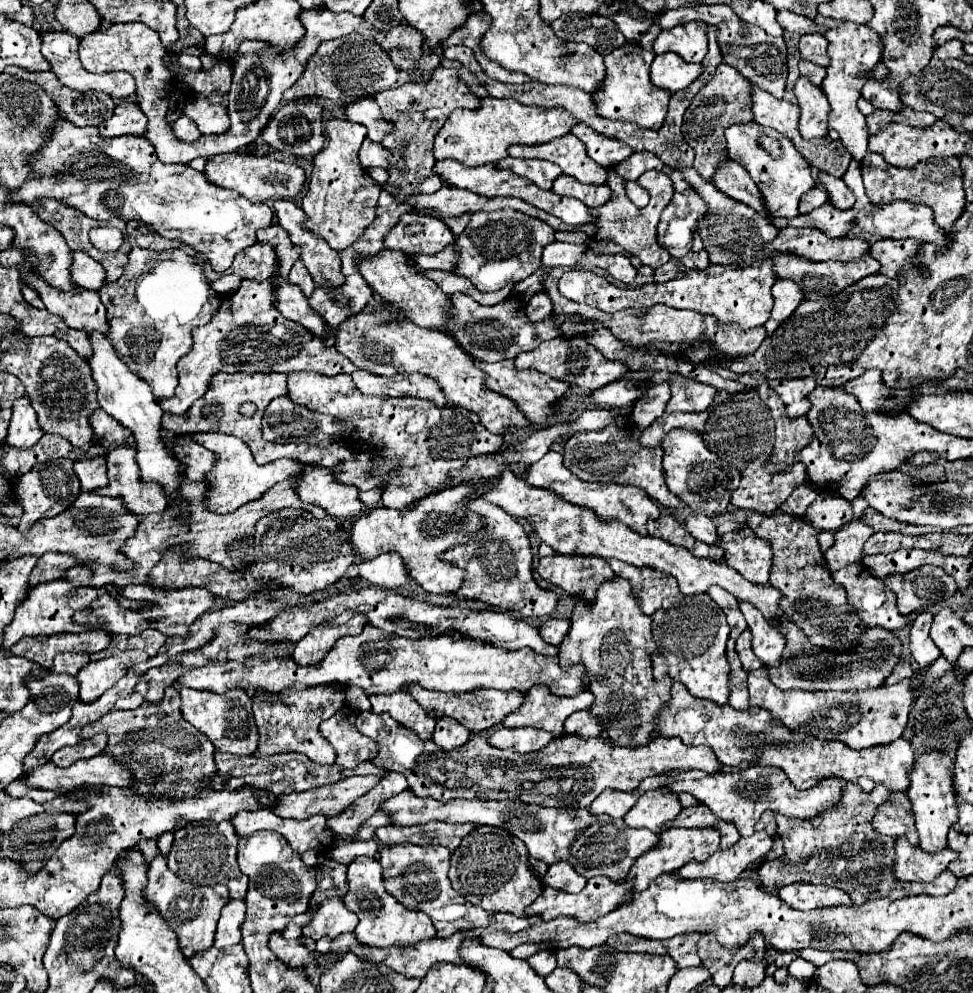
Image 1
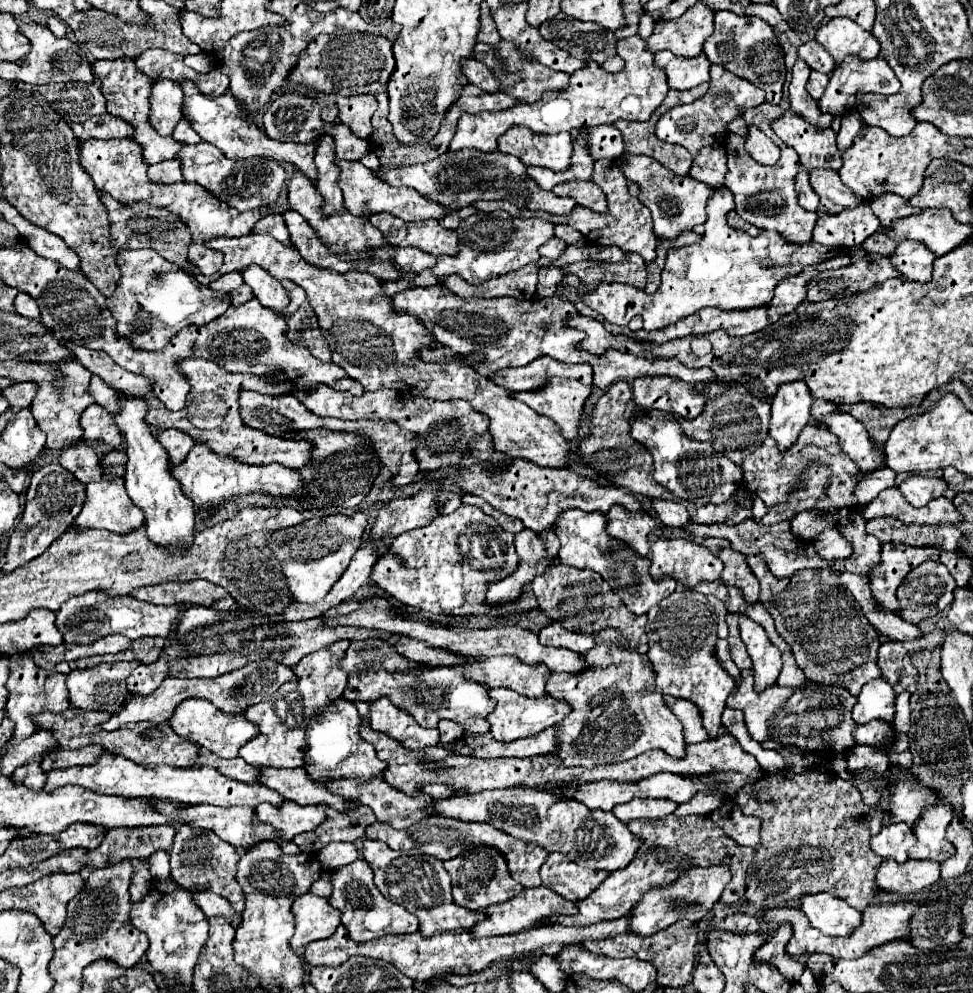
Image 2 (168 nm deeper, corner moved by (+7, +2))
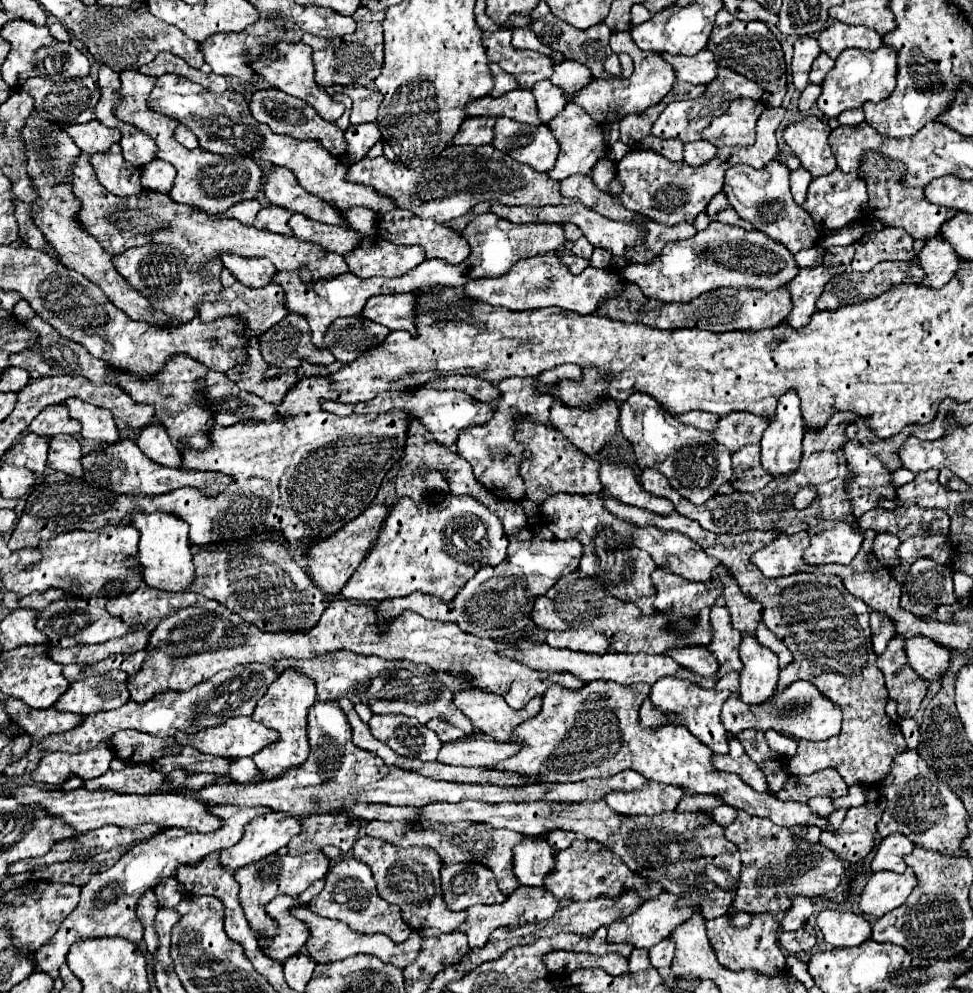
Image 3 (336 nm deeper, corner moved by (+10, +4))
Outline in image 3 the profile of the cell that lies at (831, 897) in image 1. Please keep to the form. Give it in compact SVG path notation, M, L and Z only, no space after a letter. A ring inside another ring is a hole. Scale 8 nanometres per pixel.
M822 911L818 915L818 927L824 935L824 941L838 949L862 945L872 937L872 925L862 915L854 913Z

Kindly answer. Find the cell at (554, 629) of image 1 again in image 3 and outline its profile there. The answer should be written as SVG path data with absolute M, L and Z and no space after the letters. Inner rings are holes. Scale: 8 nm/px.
M594 629L584 631L550 631L546 643L556 649L570 649L582 653L608 653L610 645L604 633Z

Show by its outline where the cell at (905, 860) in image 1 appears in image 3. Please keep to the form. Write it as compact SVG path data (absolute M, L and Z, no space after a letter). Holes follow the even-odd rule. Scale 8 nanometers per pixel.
M906 869L906 873L902 875L892 871L878 871L870 877L862 891L860 909L866 915L882 917L884 913L900 907L914 887L916 875L912 873L912 869Z

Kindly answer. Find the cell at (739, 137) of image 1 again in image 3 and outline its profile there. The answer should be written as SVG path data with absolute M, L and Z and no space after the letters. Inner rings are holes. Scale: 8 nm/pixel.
M772 161L770 165L758 171L748 165L736 165L726 171L724 195L744 221L750 221L754 229L764 231L768 237L782 243L790 253L796 255L798 251L816 245L818 231L814 227L812 217L808 217L808 211L794 203L788 187L788 175L788 167L778 161Z

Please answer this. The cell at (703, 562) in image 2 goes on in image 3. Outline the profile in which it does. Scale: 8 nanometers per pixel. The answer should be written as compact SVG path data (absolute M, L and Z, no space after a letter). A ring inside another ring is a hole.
M656 569L652 573L652 583L656 585L654 607L662 613L678 613L678 617L694 619L704 607L712 607L722 595L720 581L712 581L710 589L704 583L688 581L672 571Z

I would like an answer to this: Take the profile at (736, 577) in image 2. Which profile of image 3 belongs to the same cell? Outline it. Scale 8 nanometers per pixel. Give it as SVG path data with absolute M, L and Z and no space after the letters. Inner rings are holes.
M730 583L724 587L724 601L726 601L726 607L730 609L732 627L740 633L756 635L756 627L762 619L760 603L754 603L752 599L748 599L736 583Z

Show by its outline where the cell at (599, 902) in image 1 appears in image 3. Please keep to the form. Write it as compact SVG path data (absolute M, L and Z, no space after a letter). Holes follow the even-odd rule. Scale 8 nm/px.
M518 887L510 897L506 897L500 905L472 905L472 909L466 911L466 921L456 929L462 931L468 937L468 947L484 947L488 943L488 937L498 927L520 927L524 923L538 923L544 919L550 919L558 909L558 901L554 895L546 889L536 887Z

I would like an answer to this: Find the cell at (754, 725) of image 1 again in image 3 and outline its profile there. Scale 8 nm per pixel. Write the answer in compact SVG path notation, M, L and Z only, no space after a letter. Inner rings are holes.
M644 699L642 707L640 707L640 727L654 727L656 723L664 721L666 717L652 705L652 701Z

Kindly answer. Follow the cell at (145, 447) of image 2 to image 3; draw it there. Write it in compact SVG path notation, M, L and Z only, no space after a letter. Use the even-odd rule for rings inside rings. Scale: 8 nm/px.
M132 513L134 527L140 531L140 543L138 543L138 559L144 567L144 581L148 587L168 591L168 593L182 593L188 591L188 585L192 585L194 577L194 565L192 565L192 553L188 543L188 525L170 513Z

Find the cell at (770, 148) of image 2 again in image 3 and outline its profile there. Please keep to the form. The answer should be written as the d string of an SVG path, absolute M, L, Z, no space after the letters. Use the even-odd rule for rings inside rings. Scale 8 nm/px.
M766 107L766 111L758 119L758 139L752 147L724 147L716 151L716 157L704 165L704 167L692 167L682 163L668 161L656 151L628 151L622 161L618 163L618 179L624 185L624 191L620 195L620 201L626 209L644 213L646 217L652 217L656 223L666 223L674 225L680 221L694 223L694 219L706 209L708 201L722 191L722 181L724 173L738 165L738 163L748 163L754 169L766 167L774 155L778 153L776 145L776 129L784 119L786 109L772 109Z

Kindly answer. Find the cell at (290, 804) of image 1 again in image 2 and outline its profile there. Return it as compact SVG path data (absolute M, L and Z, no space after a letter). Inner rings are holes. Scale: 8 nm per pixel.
M293 801L283 803L283 807L271 807L271 803L261 803L255 809L255 819L273 825L279 831L279 841L291 841L303 831L313 831L325 819L325 807L299 807Z

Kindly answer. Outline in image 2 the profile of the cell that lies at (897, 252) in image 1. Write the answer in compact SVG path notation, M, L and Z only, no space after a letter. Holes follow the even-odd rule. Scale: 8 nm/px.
M901 241L895 247L895 255L891 255L891 263L897 271L901 271L901 277L907 281L919 281L927 283L931 279L931 263L935 255L923 247L923 243L915 241Z

